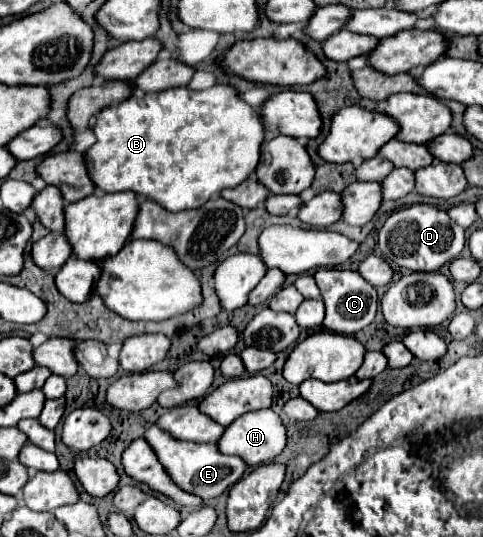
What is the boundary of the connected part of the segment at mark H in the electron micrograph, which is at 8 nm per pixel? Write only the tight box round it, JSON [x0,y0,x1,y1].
[217,408,285,466]

